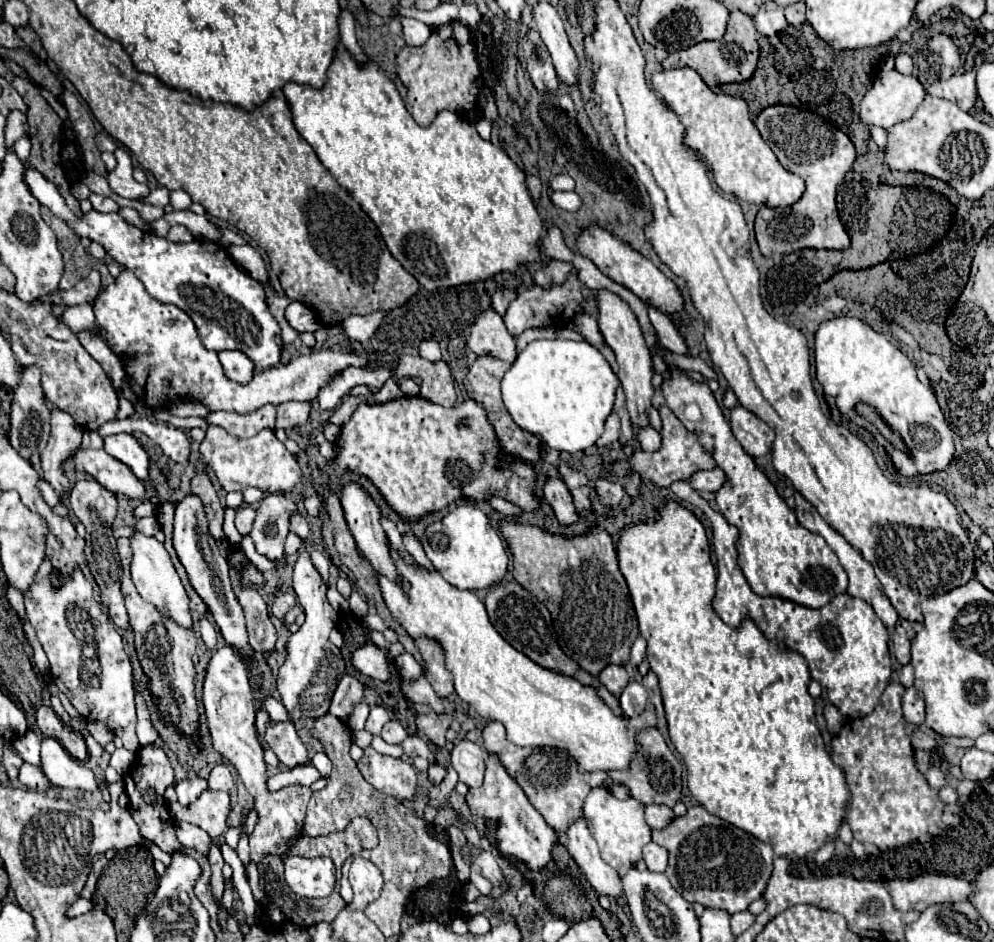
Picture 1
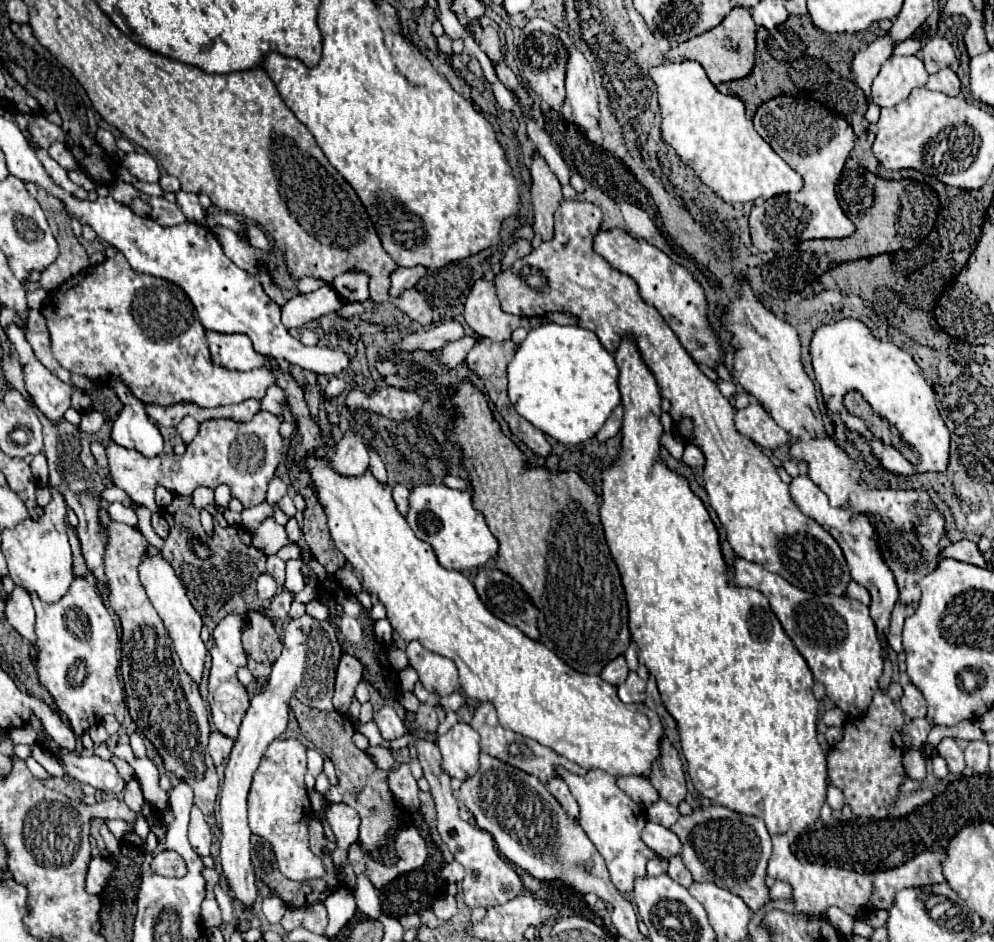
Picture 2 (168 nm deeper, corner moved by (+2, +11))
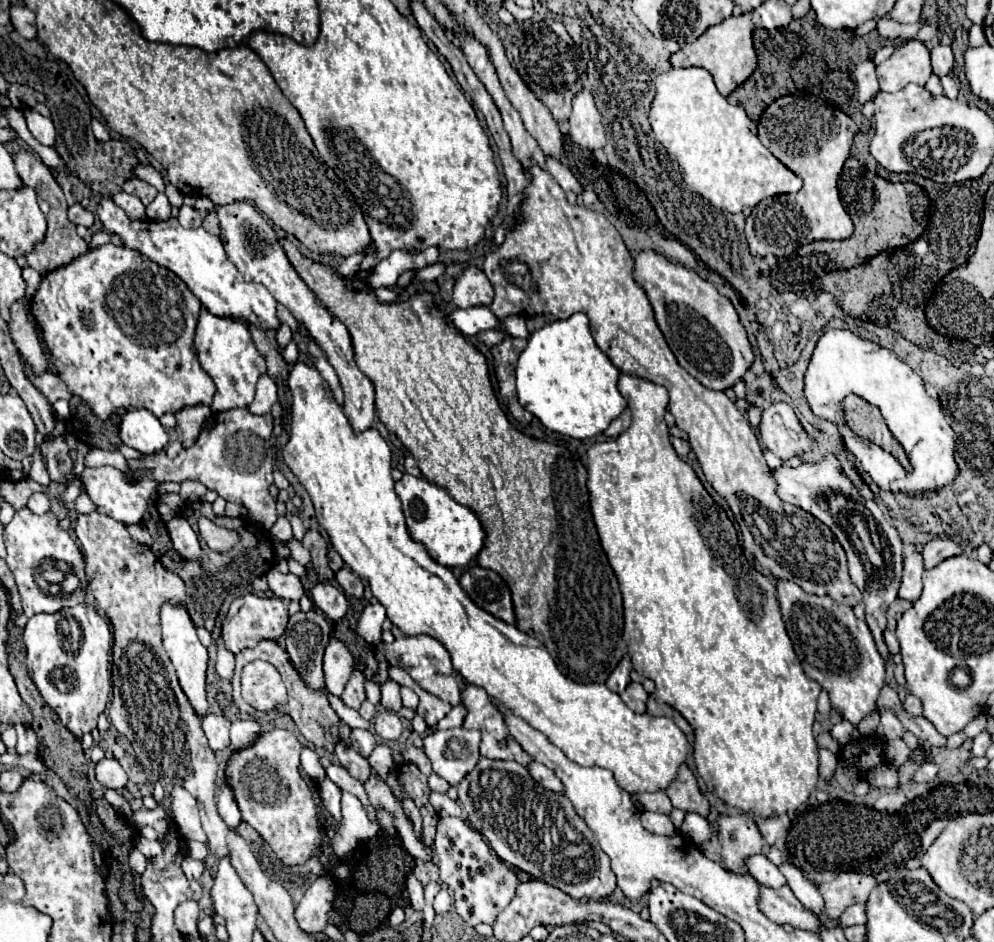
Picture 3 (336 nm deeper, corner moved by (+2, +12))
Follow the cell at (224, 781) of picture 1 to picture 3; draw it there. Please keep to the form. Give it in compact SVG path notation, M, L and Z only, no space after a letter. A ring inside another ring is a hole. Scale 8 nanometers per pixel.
M206 714L202 720L202 728L204 734L208 738L208 746L218 752L218 750L226 750L230 746L230 720L222 714Z

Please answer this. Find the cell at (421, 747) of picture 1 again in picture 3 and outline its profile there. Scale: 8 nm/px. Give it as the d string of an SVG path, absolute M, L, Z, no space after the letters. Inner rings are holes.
M442 816L436 830L434 850L440 858L440 880L454 892L454 906L462 920L470 926L492 924L494 918L510 904L514 890L518 886L516 872L504 864L496 852L486 844L486 840L468 826L462 818Z

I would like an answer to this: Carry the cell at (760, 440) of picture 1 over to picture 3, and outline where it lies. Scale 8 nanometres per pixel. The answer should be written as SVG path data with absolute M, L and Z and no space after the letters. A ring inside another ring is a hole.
M778 402L762 410L758 430L762 444L784 462L812 448L812 440L808 442L808 434L786 402Z

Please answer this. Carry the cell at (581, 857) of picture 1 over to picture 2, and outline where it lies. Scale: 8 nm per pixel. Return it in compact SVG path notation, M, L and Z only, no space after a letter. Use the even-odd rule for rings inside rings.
M550 777L546 781L546 789L564 805L564 809L568 811L568 815L572 815L574 819L578 819L578 805L576 805L576 799L572 797L568 785L560 779L560 777Z

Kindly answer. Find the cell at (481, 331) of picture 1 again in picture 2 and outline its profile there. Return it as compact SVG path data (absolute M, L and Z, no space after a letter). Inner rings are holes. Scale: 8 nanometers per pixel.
M478 279L464 303L464 317L470 329L476 335L488 337L492 341L506 341L516 327L528 327L530 321L518 315L508 315L500 309L500 301L496 297L496 289L492 281Z

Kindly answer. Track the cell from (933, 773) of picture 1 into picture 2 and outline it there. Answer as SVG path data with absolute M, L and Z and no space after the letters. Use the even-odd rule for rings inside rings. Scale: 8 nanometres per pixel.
M906 749L904 751L904 769L906 769L906 775L910 779L924 779L926 777L926 761L922 757L920 751L916 749Z

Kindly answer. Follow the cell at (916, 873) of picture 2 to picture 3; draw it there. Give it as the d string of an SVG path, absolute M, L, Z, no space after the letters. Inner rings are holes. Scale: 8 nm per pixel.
M842 872L834 880L824 882L820 886L820 894L826 904L826 916L840 918L848 906L866 904L876 884L880 884L876 876L856 872Z

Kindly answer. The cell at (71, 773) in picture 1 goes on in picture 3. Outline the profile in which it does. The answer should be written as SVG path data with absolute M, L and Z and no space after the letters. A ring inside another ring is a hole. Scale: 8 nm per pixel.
M104 758L104 760L96 762L94 776L104 788L114 788L114 790L124 788L128 782L126 772L122 770L122 766L114 758Z

